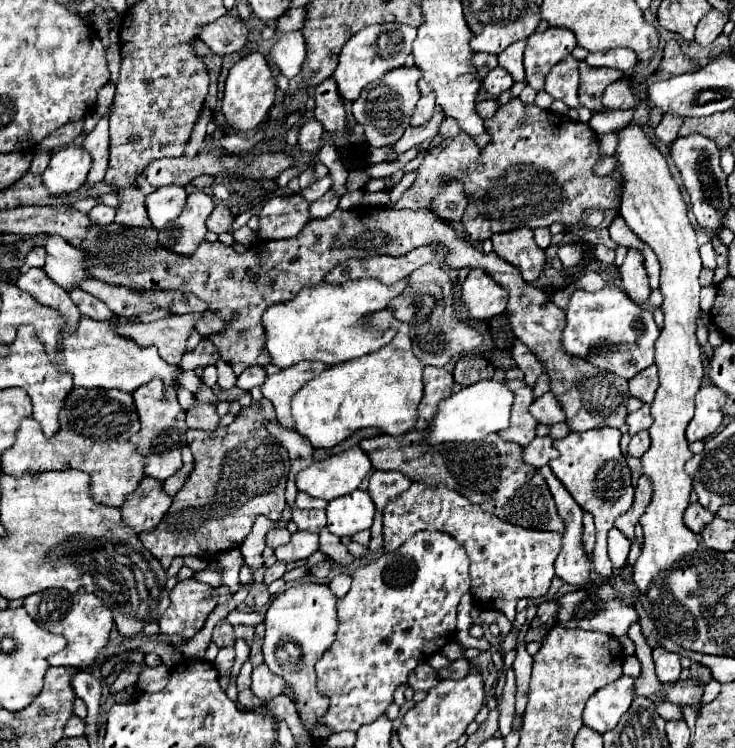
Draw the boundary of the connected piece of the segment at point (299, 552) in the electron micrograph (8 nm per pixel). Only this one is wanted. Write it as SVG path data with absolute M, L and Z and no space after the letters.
M298 530L292 534L290 544L276 548L276 558L284 562L296 562L296 560L306 560L316 550L318 550L318 532Z

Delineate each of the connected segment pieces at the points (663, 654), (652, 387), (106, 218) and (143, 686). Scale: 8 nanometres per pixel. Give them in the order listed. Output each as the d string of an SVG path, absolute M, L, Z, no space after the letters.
M654 648L654 664L656 664L656 674L662 684L666 682L676 682L680 678L680 660L676 652L668 652L664 648Z
M656 366L646 368L644 372L640 372L640 376L634 376L632 380L628 380L628 384L630 384L630 396L650 404L658 388L658 368Z
M96 204L96 206L88 212L90 222L92 222L92 224L100 224L100 226L112 224L112 222L114 222L114 214L116 214L116 210L110 208L110 206L104 206L104 204Z
M164 664L154 666L154 668L152 666L142 666L136 686L142 692L158 692L168 684L168 678L170 678L170 668L164 666Z

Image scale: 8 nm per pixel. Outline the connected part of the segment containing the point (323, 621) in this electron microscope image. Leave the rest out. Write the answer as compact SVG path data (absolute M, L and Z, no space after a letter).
M304 582L298 586L290 586L282 594L274 596L266 612L264 624L266 624L262 644L264 662L274 674L282 676L294 688L296 710L300 714L302 724L310 728L324 714L324 708L328 708L328 698L320 696L316 690L314 664L324 654L324 650L328 650L328 646L334 642L338 630L336 596L326 584Z

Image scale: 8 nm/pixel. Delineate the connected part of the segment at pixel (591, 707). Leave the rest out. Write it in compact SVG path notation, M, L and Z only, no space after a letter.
M622 676L616 682L600 688L598 692L594 692L584 708L584 726L596 730L596 732L608 732L612 730L620 716L628 710L634 692L632 692L632 684L634 678L630 676Z

